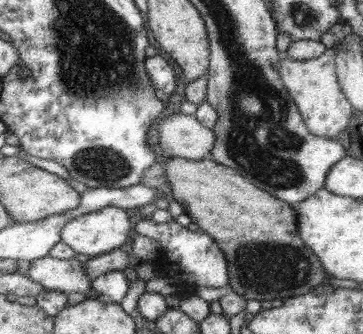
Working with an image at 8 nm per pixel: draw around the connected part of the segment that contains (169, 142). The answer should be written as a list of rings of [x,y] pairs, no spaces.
[[[171,112],[161,123],[156,124],[159,132],[159,148],[169,157],[201,160],[211,157],[217,135],[203,125],[194,115]]]

